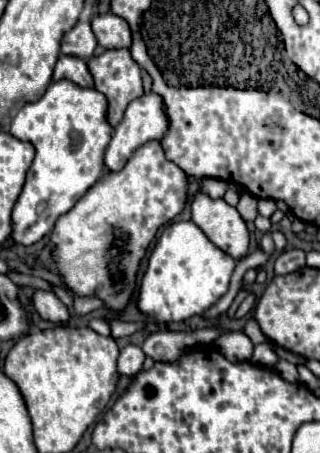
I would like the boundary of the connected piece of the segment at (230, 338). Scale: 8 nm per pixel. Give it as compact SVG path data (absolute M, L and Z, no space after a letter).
M225 332L213 342L225 358L231 362L245 362L251 360L253 354L253 342L243 332Z

